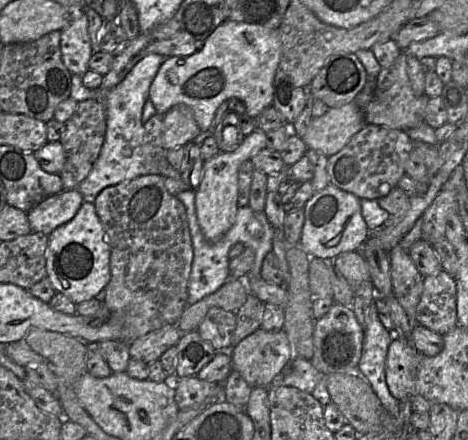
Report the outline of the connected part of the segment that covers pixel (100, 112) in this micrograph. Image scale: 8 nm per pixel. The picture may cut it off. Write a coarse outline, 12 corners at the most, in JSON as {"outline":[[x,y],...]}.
{"outline":[[78,102],[60,142],[64,190],[88,176],[106,135],[106,110]]}

